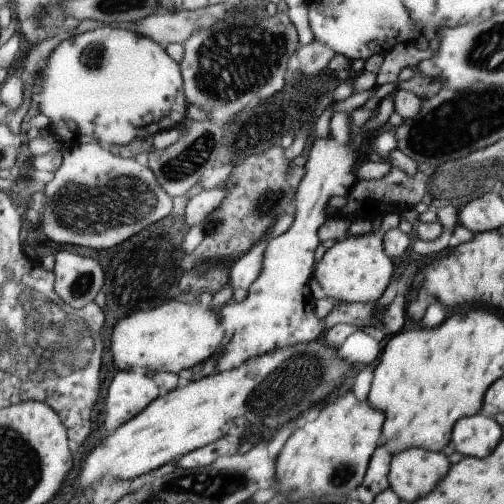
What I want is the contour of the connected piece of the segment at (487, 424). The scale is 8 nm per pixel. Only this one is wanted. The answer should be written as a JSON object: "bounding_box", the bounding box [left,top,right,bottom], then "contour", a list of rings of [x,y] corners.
{"bounding_box":[454,416,503,458],"contour":[[[468,416],[462,418],[454,428],[454,444],[456,450],[466,456],[486,458],[490,452],[503,440],[502,426],[498,425],[492,417]]]}

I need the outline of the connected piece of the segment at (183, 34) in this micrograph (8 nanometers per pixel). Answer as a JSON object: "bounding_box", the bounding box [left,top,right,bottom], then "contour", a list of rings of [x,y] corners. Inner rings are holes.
{"bounding_box":[136,3,228,46],"contour":[[[220,3],[194,11],[170,11],[158,16],[152,14],[136,24],[136,32],[158,42],[160,46],[167,46],[171,43],[186,42],[196,28],[212,26],[216,20],[227,16],[228,13]]]}

